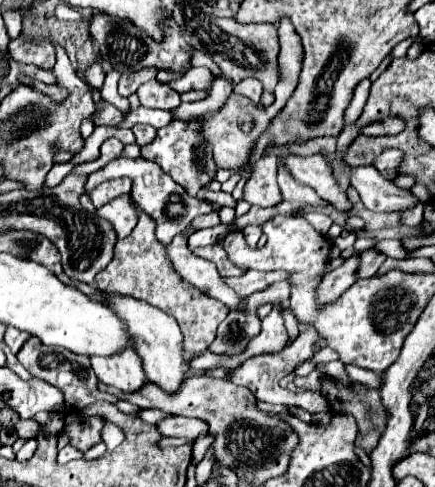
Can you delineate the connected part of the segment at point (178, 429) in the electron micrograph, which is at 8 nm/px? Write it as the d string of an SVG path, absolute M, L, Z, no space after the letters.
M163 417L155 423L155 427L165 437L199 437L201 433L207 433L207 423L199 419L183 419L183 417Z

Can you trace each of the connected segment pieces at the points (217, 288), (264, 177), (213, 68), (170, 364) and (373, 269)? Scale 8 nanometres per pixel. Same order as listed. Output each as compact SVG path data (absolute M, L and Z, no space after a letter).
M177 235L173 239L173 243L167 245L167 255L169 255L175 271L179 271L179 275L185 281L189 281L197 289L201 289L205 295L209 295L213 299L219 299L231 311L245 311L245 299L239 297L223 281L223 277L219 275L217 267L211 261L199 259L197 255L191 253L185 235Z
M266 148L261 159L257 161L257 167L253 169L249 181L245 183L243 199L247 203L259 205L259 207L275 207L281 203L275 163L277 163L277 157L273 153L267 153Z
M193 49L193 57L191 59L191 63L194 67L207 67L216 78L226 79L220 68L213 62L211 57L209 57L207 53L203 53L202 51Z
M107 295L107 299L109 299L107 305L115 309L115 313L127 323L133 339L133 349L143 359L143 369L147 371L147 379L159 385L167 393L179 391L189 371L189 363L183 357L183 333L179 329L179 323L171 315L159 311L157 307L151 307L149 303L143 303L141 299L119 297L119 295Z
M369 249L369 251L363 251L359 255L359 269L357 269L357 277L359 279L367 279L367 277L373 277L379 269L379 265L385 261L385 255L375 251L375 249Z

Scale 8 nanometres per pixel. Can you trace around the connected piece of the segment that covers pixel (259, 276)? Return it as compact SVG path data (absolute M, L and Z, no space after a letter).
M247 271L247 273L241 275L241 277L231 277L231 279L227 279L227 283L231 283L231 287L233 287L239 295L249 297L251 293L263 291L263 289L269 287L271 283L281 281L281 279L287 279L287 277L289 277L289 273L285 273L285 271L273 271L273 273Z

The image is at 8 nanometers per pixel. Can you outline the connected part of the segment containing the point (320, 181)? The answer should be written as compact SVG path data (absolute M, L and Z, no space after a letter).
M291 155L285 159L285 165L299 183L313 187L319 193L319 197L331 203L339 213L349 213L353 209L347 191L343 191L341 185L335 181L333 169L323 155L311 155L311 157Z

